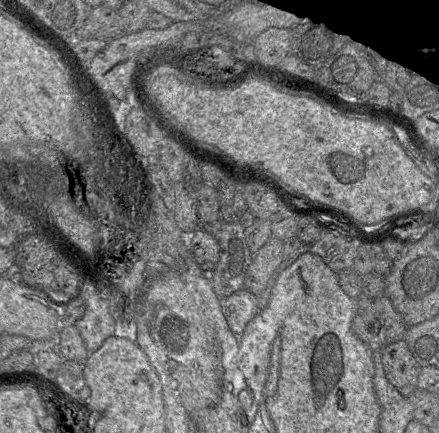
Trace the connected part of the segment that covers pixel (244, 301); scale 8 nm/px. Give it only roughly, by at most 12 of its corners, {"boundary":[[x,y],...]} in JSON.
{"boundary":[[246,288],[223,299],[222,310],[238,337],[260,311]]}

